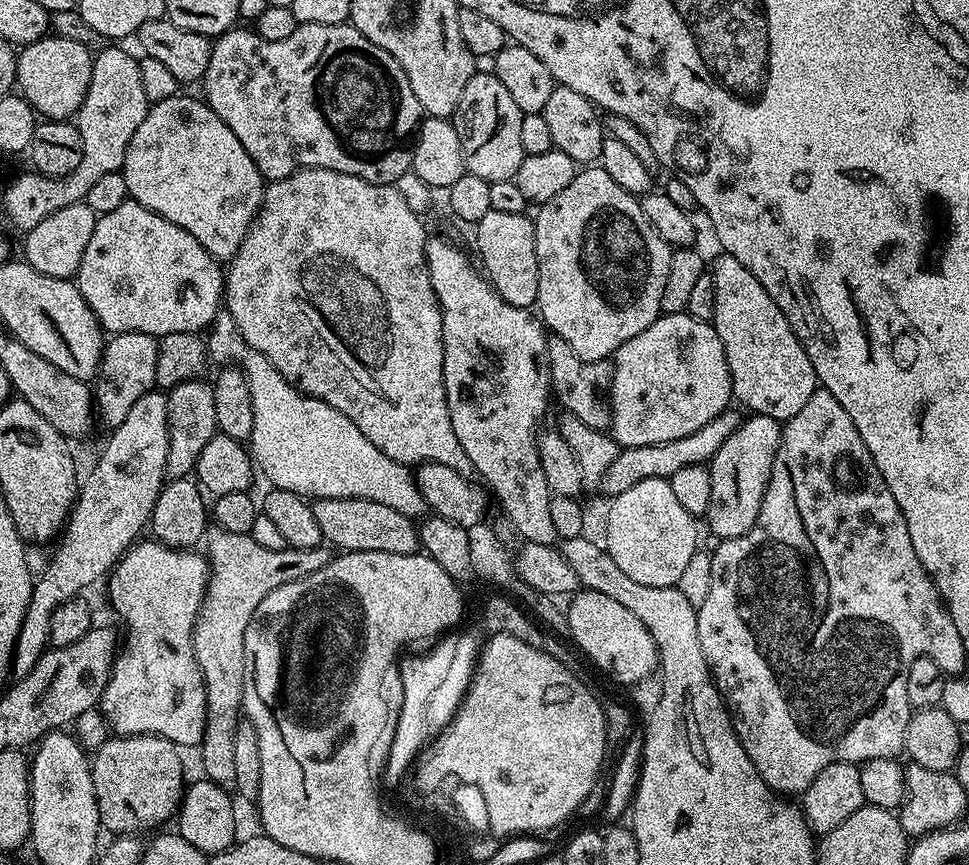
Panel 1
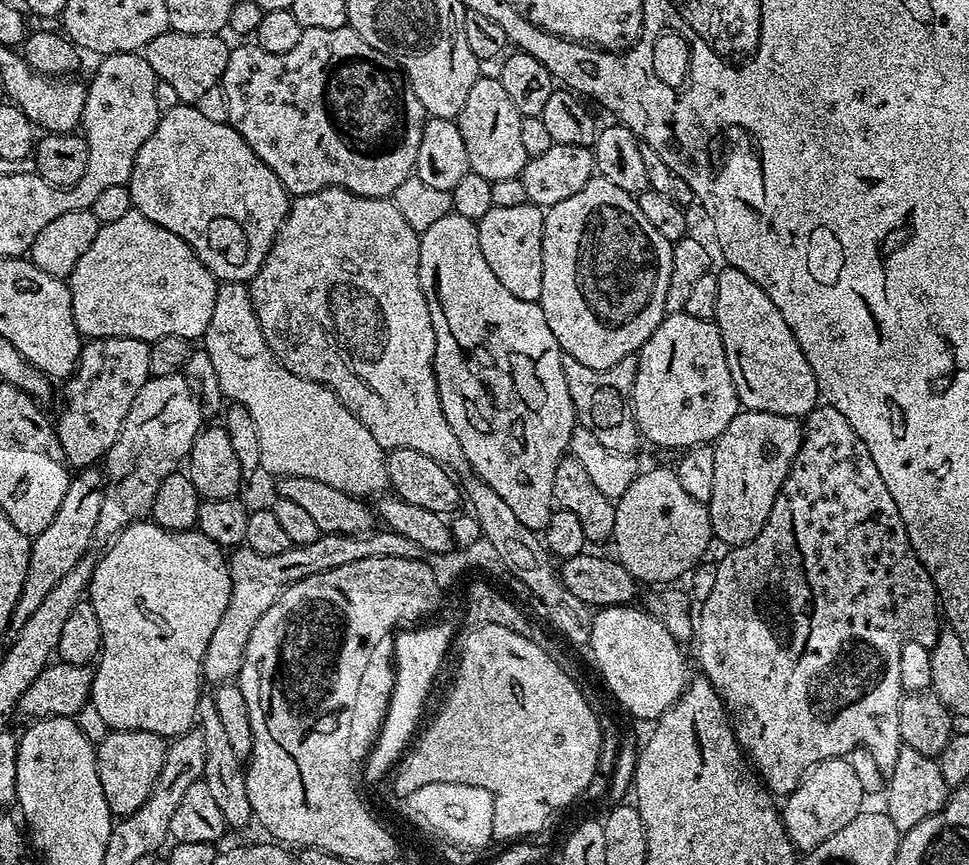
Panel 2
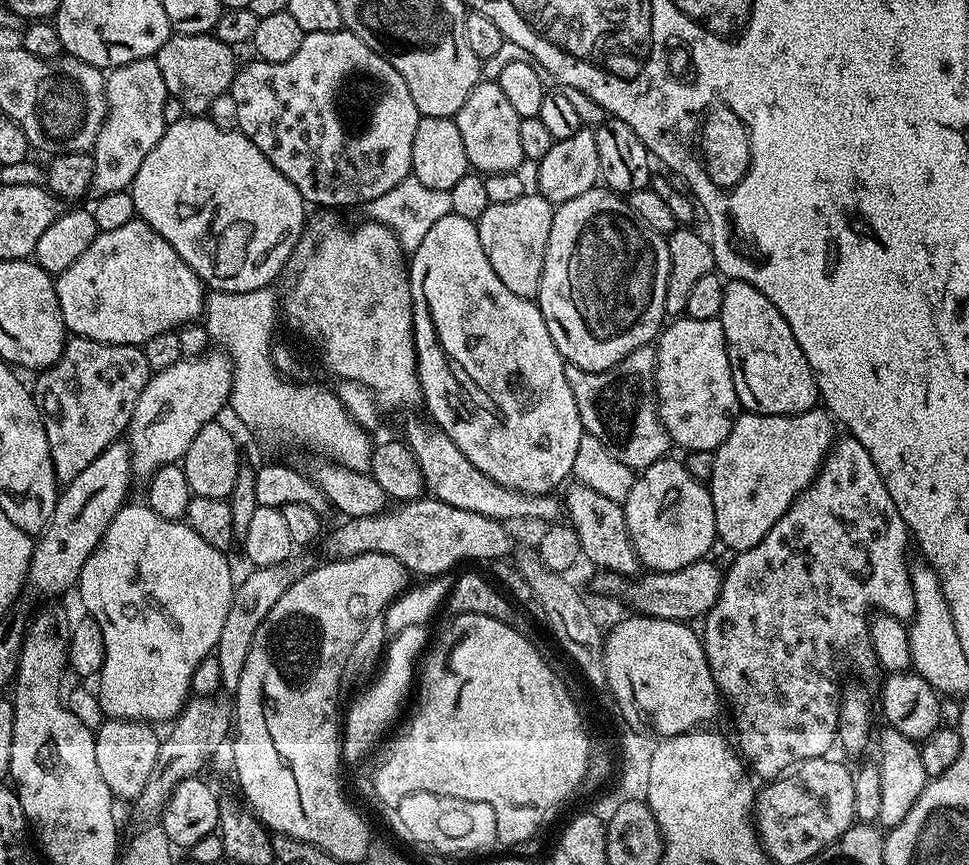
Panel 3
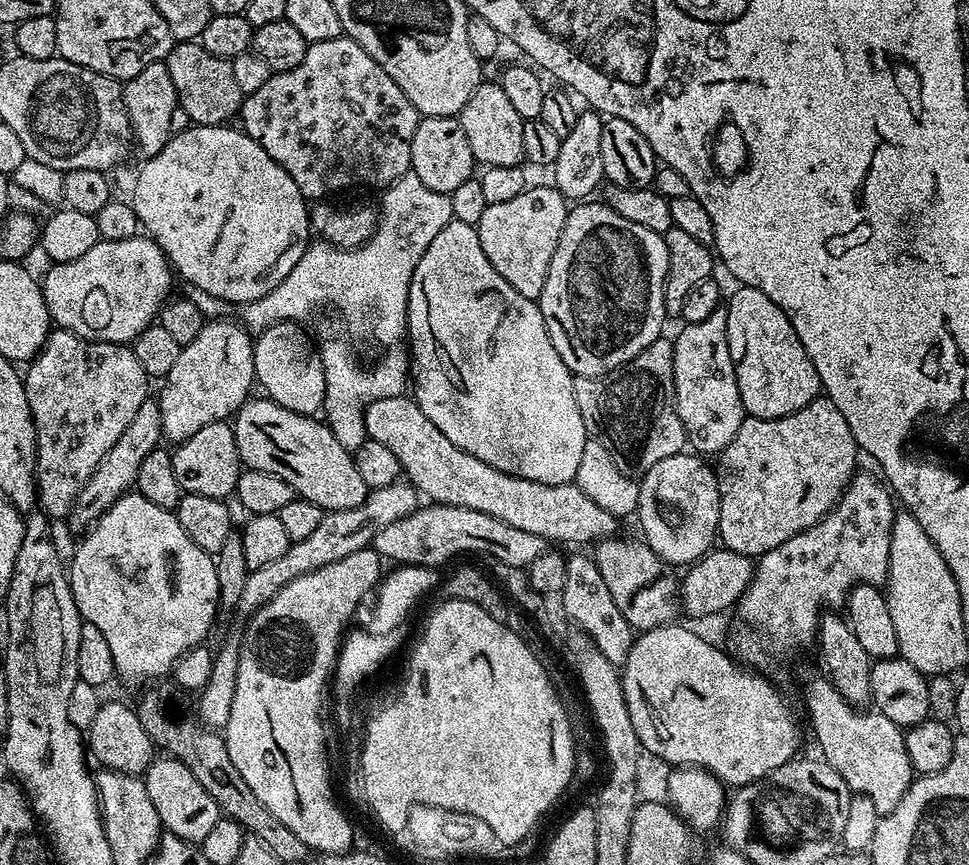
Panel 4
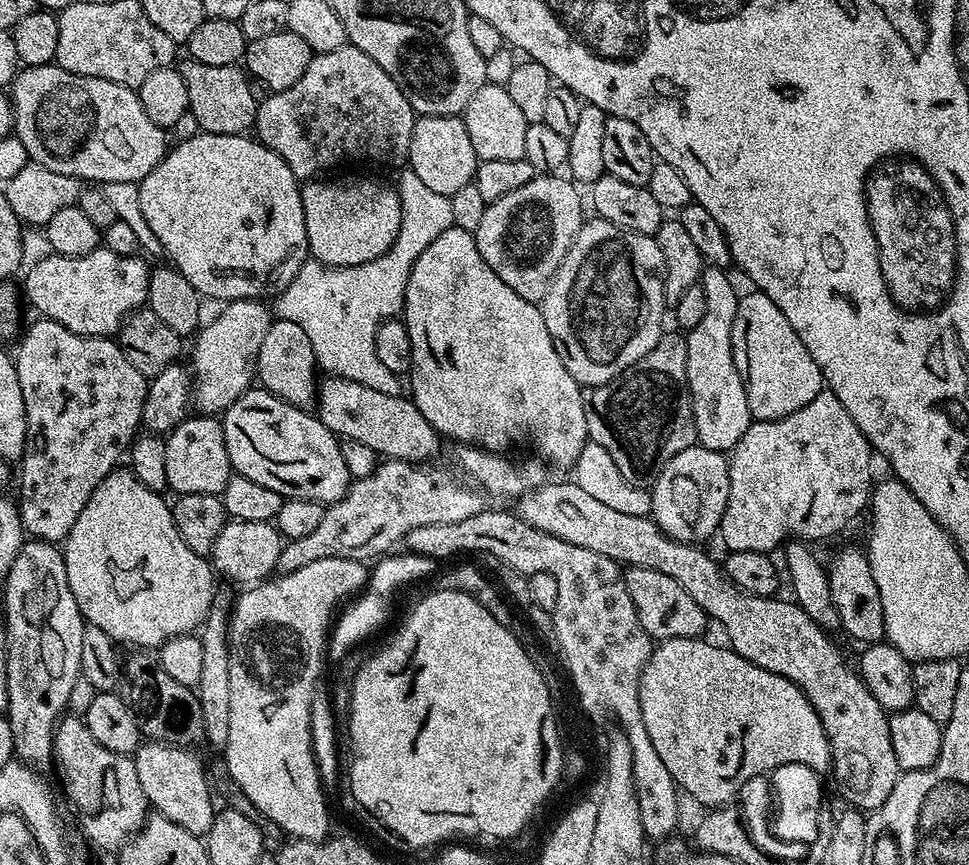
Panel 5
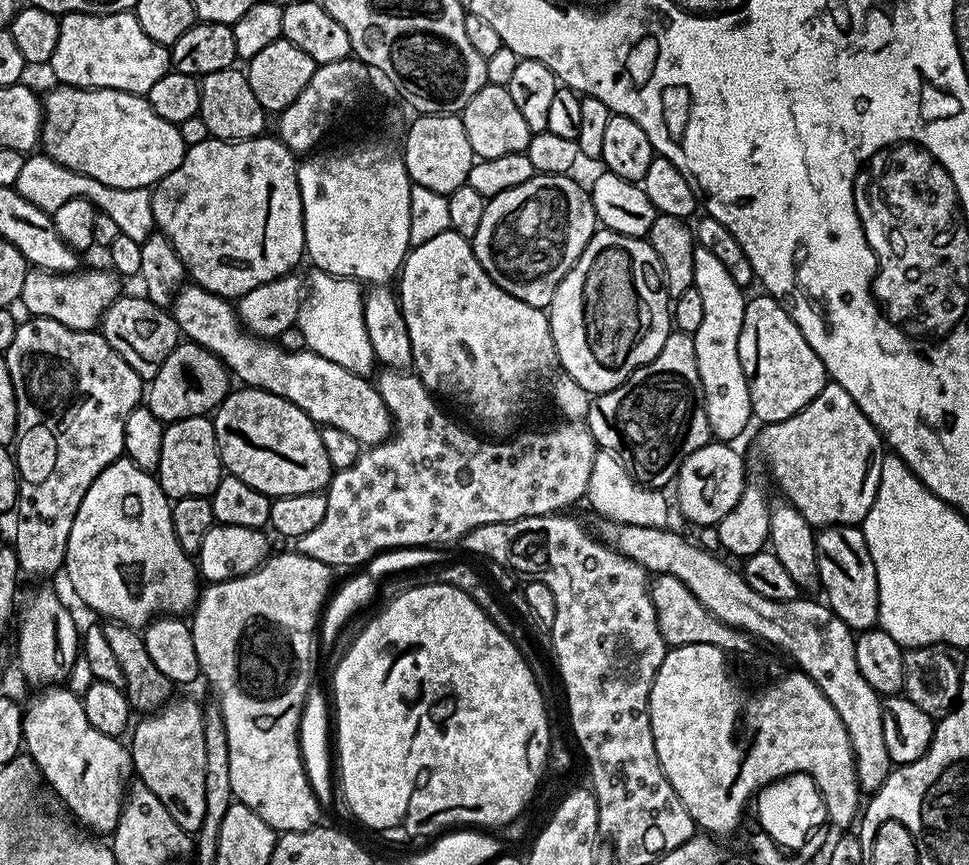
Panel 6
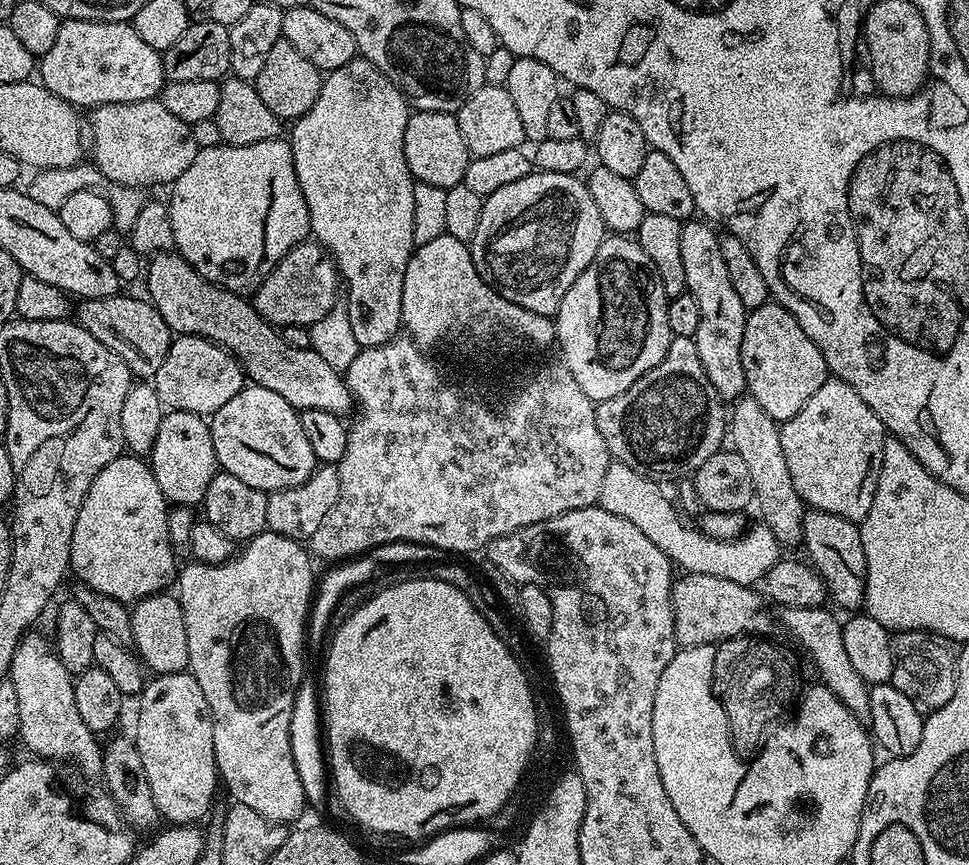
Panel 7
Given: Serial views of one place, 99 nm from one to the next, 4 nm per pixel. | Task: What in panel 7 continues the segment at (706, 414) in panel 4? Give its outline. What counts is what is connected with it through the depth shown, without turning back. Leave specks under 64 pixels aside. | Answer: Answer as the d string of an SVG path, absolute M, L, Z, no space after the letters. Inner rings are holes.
M693 218L684 224L682 267L686 270L686 291L698 298L702 313L702 322L698 322L694 337L698 358L702 358L702 370L706 370L710 386L718 390L721 400L735 402L746 392L746 374L742 370L742 334L748 312L734 291L734 282L730 282L730 273L726 271L726 262L720 249L720 236L715 230L711 223L700 218Z

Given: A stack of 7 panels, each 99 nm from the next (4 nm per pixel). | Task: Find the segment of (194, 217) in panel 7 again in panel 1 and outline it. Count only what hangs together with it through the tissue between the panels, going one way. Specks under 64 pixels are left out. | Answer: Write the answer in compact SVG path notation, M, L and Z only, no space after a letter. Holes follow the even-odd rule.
M168 96L149 107L146 118L142 118L142 126L134 130L122 171L131 199L154 210L154 214L162 214L162 218L174 222L174 226L182 226L186 234L194 234L204 249L221 262L231 261L238 254L264 205L266 181L254 158L246 154L234 130L214 114L212 107L192 96Z

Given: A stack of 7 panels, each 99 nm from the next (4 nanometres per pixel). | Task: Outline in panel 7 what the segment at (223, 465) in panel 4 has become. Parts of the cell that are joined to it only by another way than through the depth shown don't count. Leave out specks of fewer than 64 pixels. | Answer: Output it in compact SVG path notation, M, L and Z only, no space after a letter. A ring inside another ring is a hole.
M165 411L162 426L158 426L158 438L154 438L154 446L150 453L150 467L158 482L158 490L162 490L162 494L169 505L203 505L206 486L210 486L210 482L218 471L216 455L214 454L214 438L209 421L198 414Z

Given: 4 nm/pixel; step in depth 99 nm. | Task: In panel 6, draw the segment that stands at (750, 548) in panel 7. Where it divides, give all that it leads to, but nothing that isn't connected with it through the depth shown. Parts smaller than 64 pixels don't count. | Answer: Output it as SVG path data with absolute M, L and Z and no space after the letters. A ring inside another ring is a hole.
M603 450L597 451L596 457L594 458L594 466L590 469L590 482L588 483L588 494L586 497L587 503L592 503L592 508L594 511L597 512L598 517L603 518L605 521L612 521L618 524L624 524L626 526L646 526L646 527L658 527L662 528L665 527L669 522L668 520L668 504L670 508L670 500L664 497L665 493L658 488L650 488L646 484L639 484L638 481L631 476L628 471L626 470L626 466L622 463L612 452L606 452Z

